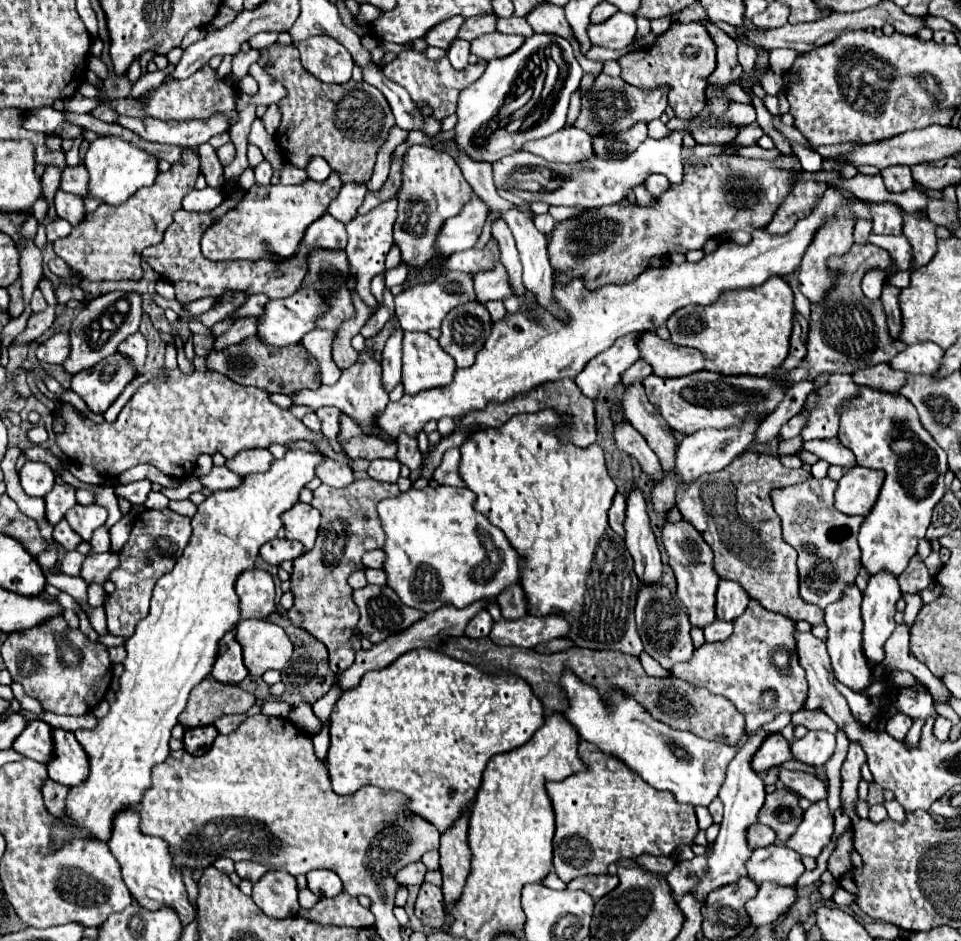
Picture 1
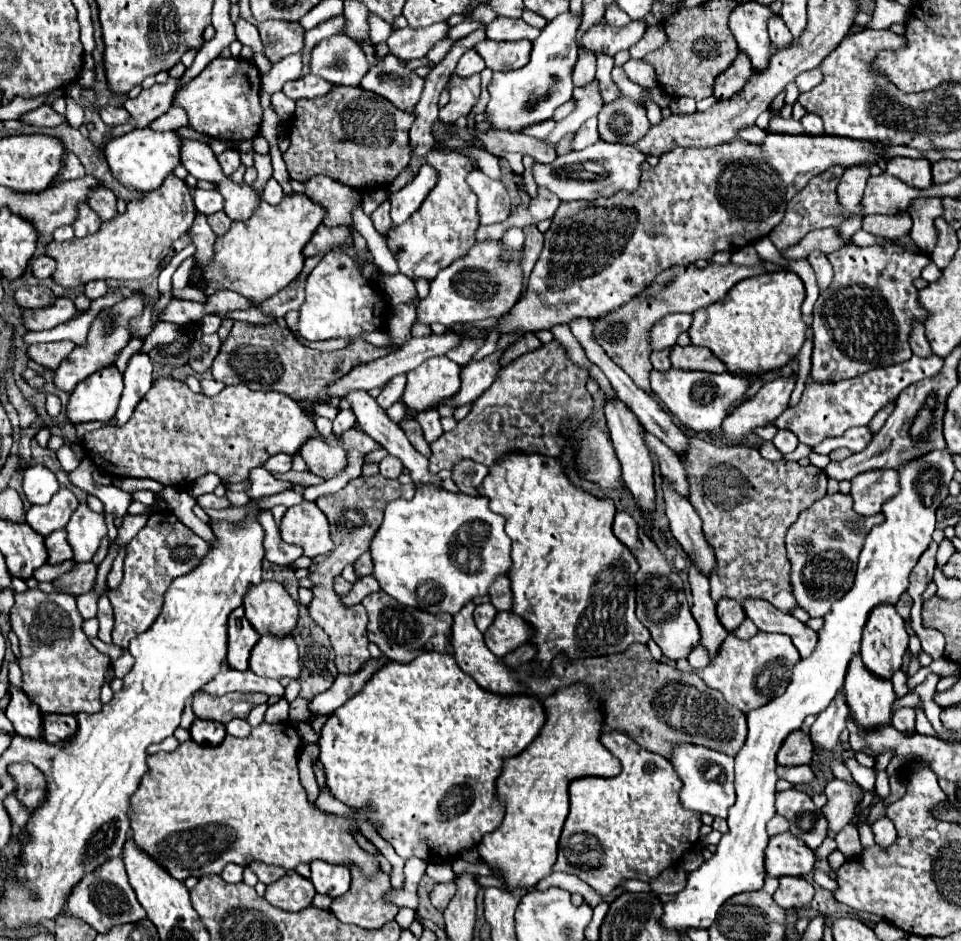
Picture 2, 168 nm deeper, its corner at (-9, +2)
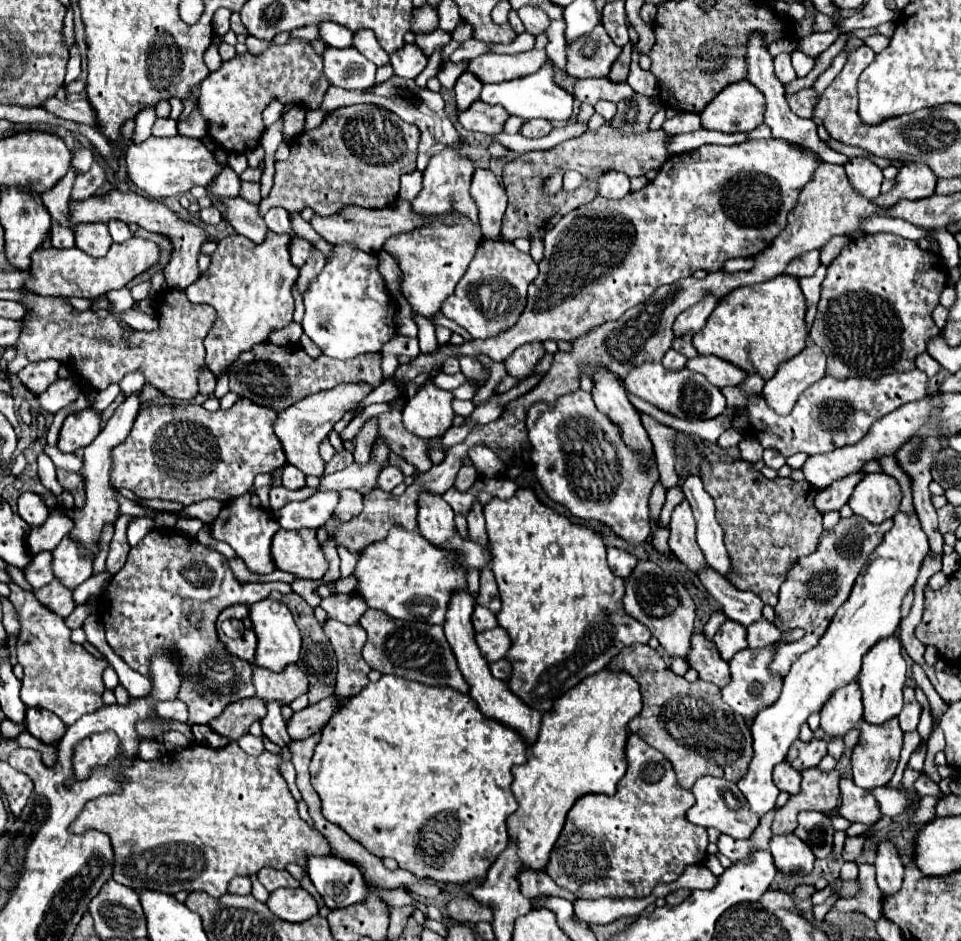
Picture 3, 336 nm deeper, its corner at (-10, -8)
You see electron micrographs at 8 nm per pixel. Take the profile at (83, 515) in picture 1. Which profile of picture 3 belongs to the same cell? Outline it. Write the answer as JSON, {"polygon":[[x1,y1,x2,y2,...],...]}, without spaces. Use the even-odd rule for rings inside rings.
{"polygon":[[66,536,52,552,52,574,62,586,74,590,92,576,92,562,94,558,82,558,78,546]]}

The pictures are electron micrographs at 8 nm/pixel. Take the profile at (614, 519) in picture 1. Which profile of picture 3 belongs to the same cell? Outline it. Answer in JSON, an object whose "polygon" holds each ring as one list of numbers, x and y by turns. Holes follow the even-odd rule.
{"polygon":[[608,548,608,566,616,576,628,578,630,572,634,570,636,562,638,562,636,556,632,556,624,550,618,550,618,548]]}

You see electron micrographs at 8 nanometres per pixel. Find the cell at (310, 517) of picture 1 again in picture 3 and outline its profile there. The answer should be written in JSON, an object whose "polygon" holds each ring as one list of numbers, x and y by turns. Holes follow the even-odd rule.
{"polygon":[[280,528,272,540,272,562,276,570,290,572,296,578,320,580,328,568,326,558,316,540,316,532,308,528,284,530]]}

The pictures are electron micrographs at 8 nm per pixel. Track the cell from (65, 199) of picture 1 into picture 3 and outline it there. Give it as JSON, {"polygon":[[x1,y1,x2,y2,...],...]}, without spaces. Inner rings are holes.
{"polygon":[[78,224,76,226,76,246,92,258,106,256,112,244,106,224]]}

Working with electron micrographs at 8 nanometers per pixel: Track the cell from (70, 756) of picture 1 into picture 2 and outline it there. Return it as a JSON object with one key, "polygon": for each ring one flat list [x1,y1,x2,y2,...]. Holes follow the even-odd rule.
{"polygon":[[45,714,45,740,49,744,69,742,77,734,77,720,63,714]]}

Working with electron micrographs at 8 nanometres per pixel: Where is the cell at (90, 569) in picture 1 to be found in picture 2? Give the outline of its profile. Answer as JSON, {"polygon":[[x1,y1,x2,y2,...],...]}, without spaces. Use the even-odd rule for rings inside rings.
{"polygon":[[83,562,77,564,71,572,57,578,53,584,65,592,71,592,73,596,81,596,95,590,95,578,97,578,97,564]]}

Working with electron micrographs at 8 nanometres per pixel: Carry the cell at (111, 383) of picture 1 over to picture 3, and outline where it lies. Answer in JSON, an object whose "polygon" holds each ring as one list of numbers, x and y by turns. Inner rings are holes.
{"polygon":[[88,406,76,414,68,414,68,418,62,424,56,446,60,452,74,454,80,448,86,448,90,440,98,436,98,432,100,432,100,414]]}

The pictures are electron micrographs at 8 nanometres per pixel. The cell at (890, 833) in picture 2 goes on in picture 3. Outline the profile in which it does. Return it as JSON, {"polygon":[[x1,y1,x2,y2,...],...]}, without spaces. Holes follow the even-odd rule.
{"polygon":[[882,842,876,852,876,882,884,896,892,896,902,888,904,868,900,864,900,856,892,842]]}

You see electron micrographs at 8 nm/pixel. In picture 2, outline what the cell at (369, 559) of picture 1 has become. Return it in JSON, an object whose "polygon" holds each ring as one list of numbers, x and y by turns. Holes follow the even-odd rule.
{"polygon":[[365,552,357,562,355,562,355,572,359,576,367,576,373,572,373,558,371,558,371,552]]}

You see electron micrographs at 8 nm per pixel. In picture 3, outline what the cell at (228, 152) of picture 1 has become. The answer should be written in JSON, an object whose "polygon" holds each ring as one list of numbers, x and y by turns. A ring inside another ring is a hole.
{"polygon":[[226,166,218,180,214,180,214,184,210,184,210,194,212,196,226,196,226,198,234,198,240,192,240,178,234,174,234,170,230,166]]}

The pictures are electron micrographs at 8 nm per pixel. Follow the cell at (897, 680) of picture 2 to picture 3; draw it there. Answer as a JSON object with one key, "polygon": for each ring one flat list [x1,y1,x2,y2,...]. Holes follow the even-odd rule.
{"polygon":[[906,686,906,688,904,688,904,710,902,710,900,716,898,716,900,728,902,728,904,732,916,730,918,720,920,720,920,712,922,712,922,706,920,706,920,702,918,702,916,696,914,696,914,688]]}

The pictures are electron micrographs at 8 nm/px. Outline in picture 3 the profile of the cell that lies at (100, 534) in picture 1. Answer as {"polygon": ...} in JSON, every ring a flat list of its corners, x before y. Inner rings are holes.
{"polygon":[[58,468,56,470,56,476,58,476,58,482,62,484,62,488,64,490,68,490,68,492,72,492,72,490,84,490,84,484,82,484,82,476,80,474,76,474,76,472,66,472,66,470,62,470,62,468]]}

